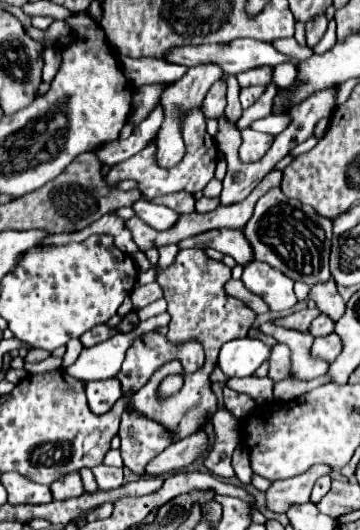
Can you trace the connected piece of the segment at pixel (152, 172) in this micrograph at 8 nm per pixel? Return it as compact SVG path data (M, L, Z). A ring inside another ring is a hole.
M193 109L185 115L185 119L183 119L183 139L185 139L185 157L173 169L161 169L155 163L155 141L153 141L143 151L139 151L135 157L111 167L111 171L105 177L107 183L111 187L115 187L115 183L121 181L121 179L133 179L133 181L137 181L137 189L143 193L145 199L153 199L157 195L179 193L179 191L185 191L185 193L191 193L191 195L197 193L197 191L203 191L205 185L213 179L213 173L215 173L217 143L207 133L205 115L199 109Z

